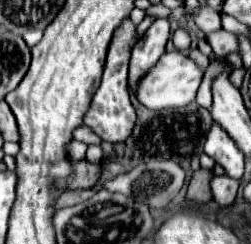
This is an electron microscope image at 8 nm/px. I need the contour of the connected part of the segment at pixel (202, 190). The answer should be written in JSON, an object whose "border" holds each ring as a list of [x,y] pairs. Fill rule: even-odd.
{"border":[[[197,170],[189,182],[189,190],[187,190],[187,198],[193,198],[193,200],[199,200],[199,202],[207,202],[211,200],[211,190],[209,190],[209,180],[211,180],[211,174],[209,170]]]}

